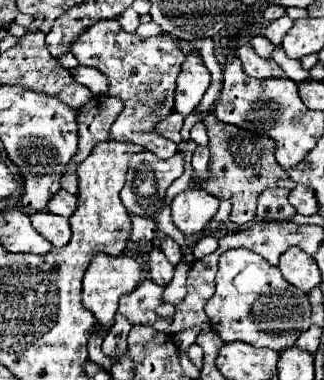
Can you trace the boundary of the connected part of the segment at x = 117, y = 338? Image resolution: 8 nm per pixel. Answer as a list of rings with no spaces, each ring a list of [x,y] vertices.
[[[118,313],[116,315],[116,321],[114,321],[110,333],[108,333],[108,337],[102,343],[104,355],[116,357],[116,355],[124,353],[126,351],[126,337],[128,337],[130,329],[132,329],[132,325],[128,321],[124,321],[124,315],[122,313]]]

